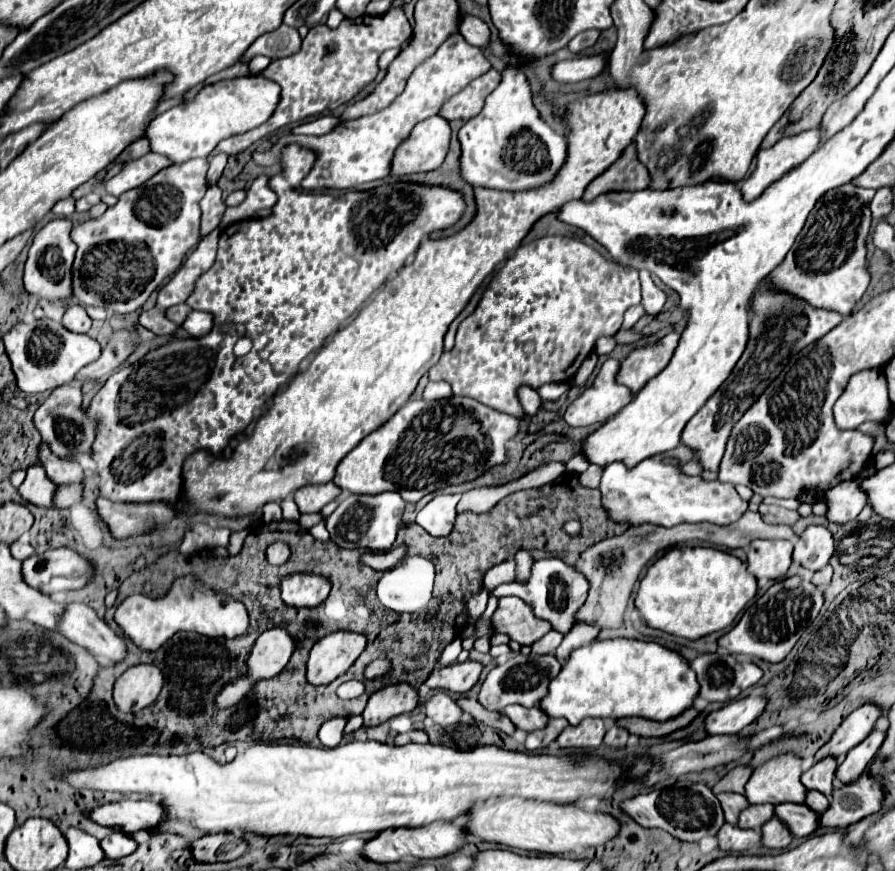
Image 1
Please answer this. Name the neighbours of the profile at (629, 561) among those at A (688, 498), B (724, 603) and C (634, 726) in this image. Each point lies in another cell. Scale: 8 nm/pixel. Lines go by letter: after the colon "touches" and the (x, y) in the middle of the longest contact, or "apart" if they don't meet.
A: touches (651, 524)
B: touches (656, 557)
C: apart

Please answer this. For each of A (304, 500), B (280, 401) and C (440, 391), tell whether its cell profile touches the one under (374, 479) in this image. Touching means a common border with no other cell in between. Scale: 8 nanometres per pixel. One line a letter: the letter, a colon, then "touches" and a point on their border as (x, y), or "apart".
A: touches (337, 486)
B: touches (365, 436)
C: touches (440, 398)

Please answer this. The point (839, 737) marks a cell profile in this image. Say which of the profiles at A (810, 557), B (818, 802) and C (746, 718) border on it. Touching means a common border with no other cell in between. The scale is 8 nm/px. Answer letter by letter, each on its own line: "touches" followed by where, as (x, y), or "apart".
A: apart
B: apart
C: apart

